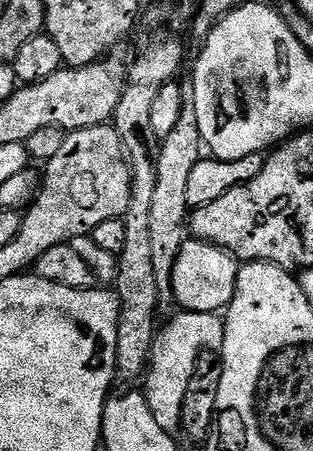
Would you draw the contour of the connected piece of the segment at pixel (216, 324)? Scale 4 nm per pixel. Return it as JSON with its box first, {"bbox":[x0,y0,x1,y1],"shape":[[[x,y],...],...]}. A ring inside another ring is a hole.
{"bbox":[143,310,225,434],"shape":[[[184,310],[178,313],[166,328],[164,325],[158,331],[157,339],[153,341],[153,353],[149,355],[147,375],[143,380],[145,401],[151,415],[170,434],[176,433],[181,427],[183,394],[187,394],[187,382],[191,382],[191,370],[195,370],[195,362],[202,352],[220,349],[225,340],[225,322],[218,313]]]}

